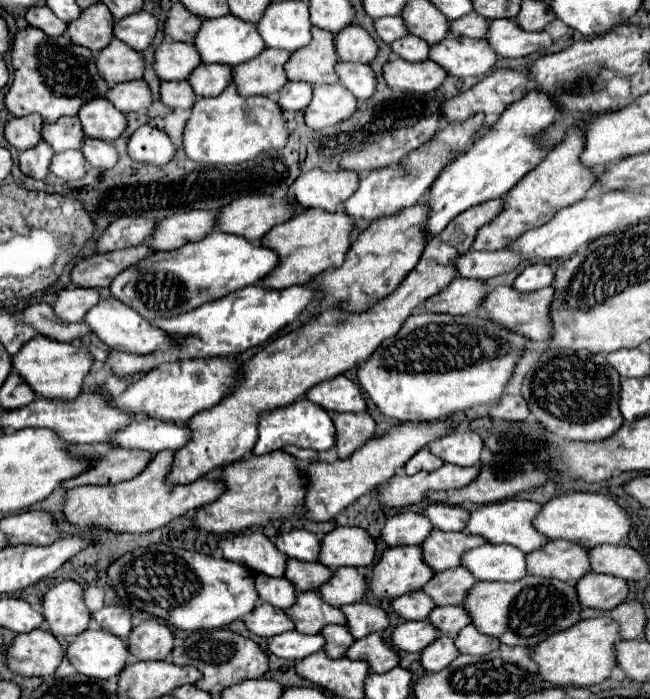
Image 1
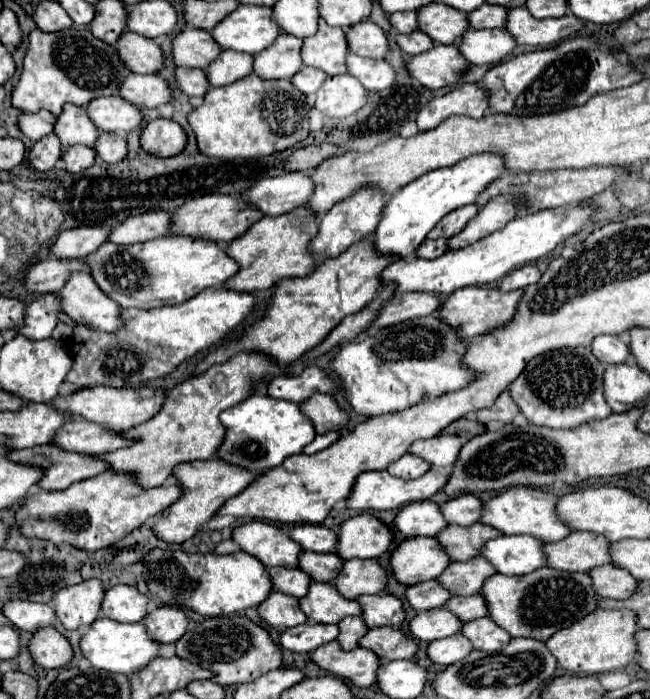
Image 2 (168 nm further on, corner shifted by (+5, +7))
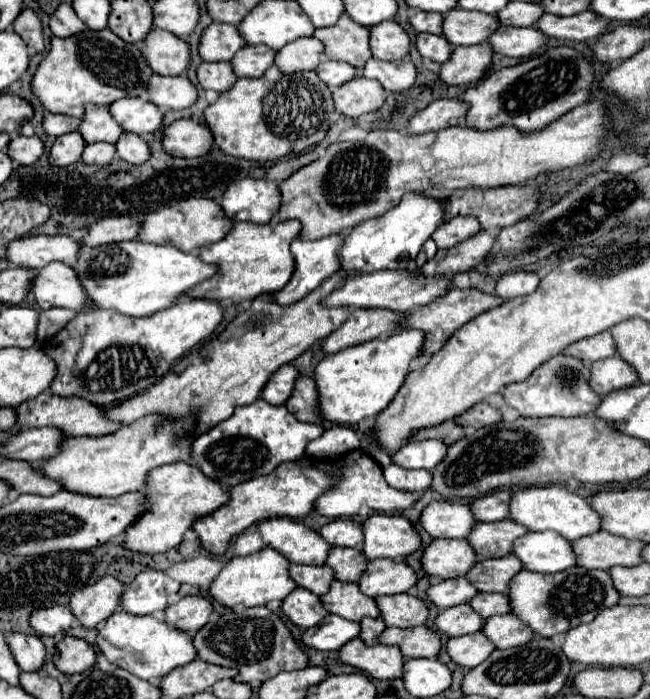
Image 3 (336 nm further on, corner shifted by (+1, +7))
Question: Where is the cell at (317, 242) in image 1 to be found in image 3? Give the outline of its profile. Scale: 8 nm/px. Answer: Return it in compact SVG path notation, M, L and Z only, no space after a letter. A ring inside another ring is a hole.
M288 219L288 221L272 221L272 223L264 223L264 225L256 225L256 223L246 223L246 221L238 221L232 229L232 233L228 233L228 237L224 237L218 243L206 245L200 255L204 257L204 261L216 261L216 265L220 265L220 273L216 273L216 277L204 281L204 285L198 285L190 297L204 297L204 299L214 299L214 301L232 301L232 303L242 303L246 299L256 299L258 295L264 293L276 293L278 289L284 289L286 283L290 281L290 277L294 275L294 255L290 251L290 243L300 235L300 221L296 219Z

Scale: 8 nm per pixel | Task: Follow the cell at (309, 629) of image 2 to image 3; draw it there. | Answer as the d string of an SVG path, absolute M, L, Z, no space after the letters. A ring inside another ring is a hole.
M326 615L320 625L304 631L302 643L318 651L338 651L344 643L354 639L358 633L360 633L358 623L342 619L338 615Z

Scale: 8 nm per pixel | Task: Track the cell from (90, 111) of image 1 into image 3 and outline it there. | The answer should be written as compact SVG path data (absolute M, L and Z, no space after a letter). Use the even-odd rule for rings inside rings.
M124 97L120 101L114 101L110 107L110 115L116 119L116 123L136 135L150 135L162 125L162 111L152 105L150 101L144 101L140 97Z

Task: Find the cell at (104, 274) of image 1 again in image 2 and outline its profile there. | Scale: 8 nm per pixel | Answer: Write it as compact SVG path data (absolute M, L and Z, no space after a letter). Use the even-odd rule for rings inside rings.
M44 259L36 261L28 267L22 283L24 289L30 293L56 293L62 289L62 285L68 279L70 271L88 271L88 265L84 261L66 261L66 259Z

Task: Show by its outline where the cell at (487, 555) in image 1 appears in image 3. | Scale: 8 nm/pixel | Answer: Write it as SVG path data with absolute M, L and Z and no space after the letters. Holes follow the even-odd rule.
M552 531L526 533L524 537L514 541L512 553L528 571L558 573L576 565L570 541Z

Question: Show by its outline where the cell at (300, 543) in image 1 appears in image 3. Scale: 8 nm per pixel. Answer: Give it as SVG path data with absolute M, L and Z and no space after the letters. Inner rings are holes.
M344 519L330 521L318 533L332 547L356 547L356 545L362 547L362 529L352 521L344 521Z

